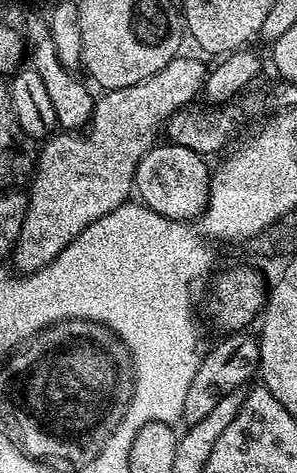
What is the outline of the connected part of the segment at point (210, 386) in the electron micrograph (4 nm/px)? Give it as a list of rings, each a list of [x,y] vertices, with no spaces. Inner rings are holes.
[[[244,330],[234,334],[224,335],[220,344],[215,344],[206,349],[201,366],[197,366],[197,374],[193,374],[193,383],[189,386],[189,391],[185,393],[185,410],[183,411],[182,423],[190,426],[201,422],[201,418],[205,418],[209,414],[209,410],[213,410],[213,406],[217,406],[217,402],[221,402],[221,398],[225,398],[230,392],[238,392],[244,386],[252,383],[251,375],[254,377],[259,370],[259,342],[254,335],[250,336],[250,331]]]

